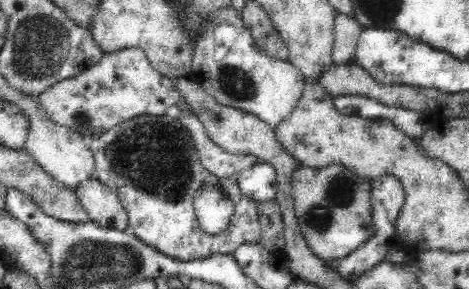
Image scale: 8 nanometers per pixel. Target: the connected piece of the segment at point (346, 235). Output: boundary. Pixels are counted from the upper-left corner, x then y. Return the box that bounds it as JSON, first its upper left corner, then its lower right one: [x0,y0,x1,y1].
[292,164,372,260]

